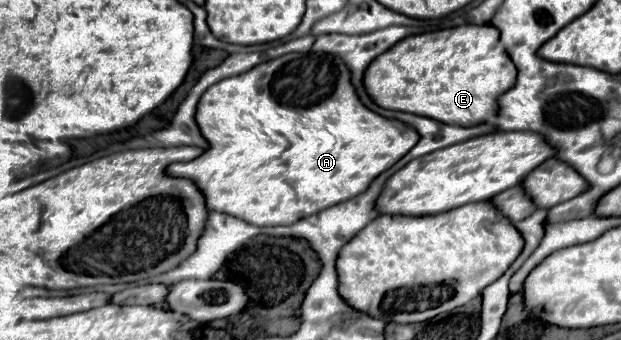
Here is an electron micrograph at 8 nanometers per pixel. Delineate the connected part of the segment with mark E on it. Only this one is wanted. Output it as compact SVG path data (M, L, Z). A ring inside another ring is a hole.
M464 24L446 30L434 30L424 34L408 36L388 48L384 54L376 56L376 62L366 68L364 86L368 96L386 110L412 112L418 116L428 116L456 126L476 126L488 122L496 112L496 100L504 90L512 88L516 82L516 68L502 48L500 34L492 24L474 26Z

